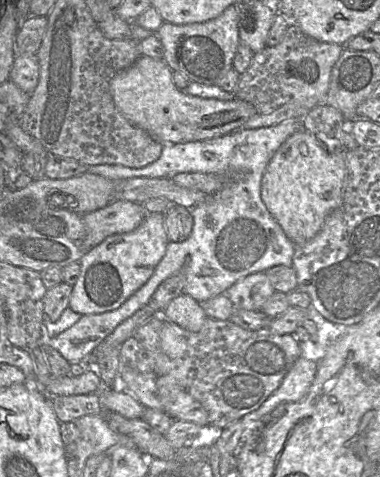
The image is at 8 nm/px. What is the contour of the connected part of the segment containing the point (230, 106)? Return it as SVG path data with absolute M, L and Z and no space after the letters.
M141 55L131 66L116 73L111 78L109 85L110 85L110 92L111 92L114 104L116 108L118 109L118 111L128 121L130 121L132 124L136 125L137 127L141 128L142 130L146 131L150 136L152 136L154 139L156 139L159 142L172 142L172 143L177 144L177 143L185 143L185 142L218 138L218 137L237 131L251 116L258 113L258 111L253 105L237 98L234 98L233 100L229 100L229 101L222 101L218 99L207 99L207 98L201 98L201 97L187 94L185 91L180 90L175 86L172 80L172 70L167 66L164 60L154 59L146 55Z

